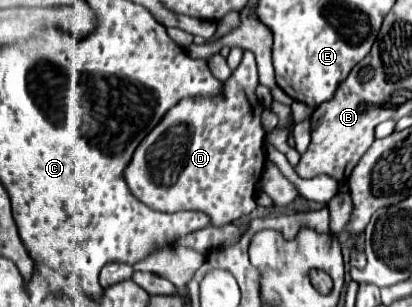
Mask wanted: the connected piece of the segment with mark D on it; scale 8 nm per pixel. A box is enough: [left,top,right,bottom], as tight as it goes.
[125,50,265,226]

